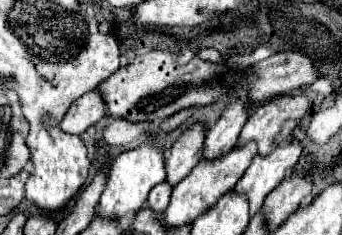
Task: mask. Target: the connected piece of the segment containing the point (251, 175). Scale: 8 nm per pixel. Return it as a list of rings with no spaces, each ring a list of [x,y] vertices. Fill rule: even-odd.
[[[288,140],[266,158],[254,156],[252,164],[234,188],[234,194],[244,194],[248,198],[250,216],[260,212],[264,198],[286,178],[290,168],[294,168],[300,152],[302,146],[296,140]]]

